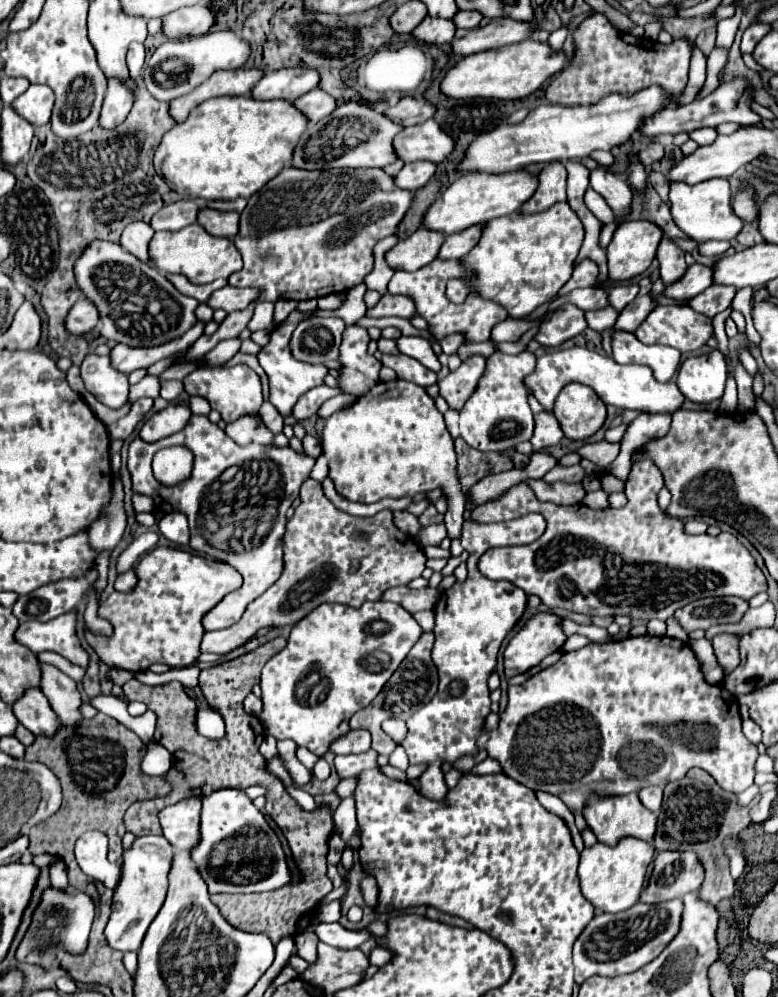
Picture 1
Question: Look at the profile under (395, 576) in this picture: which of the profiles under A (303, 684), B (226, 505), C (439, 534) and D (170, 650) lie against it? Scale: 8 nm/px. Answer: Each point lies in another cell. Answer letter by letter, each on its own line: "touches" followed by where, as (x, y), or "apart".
A: touches (337, 603)
B: touches (264, 591)
C: touches (417, 543)
D: touches (199, 642)

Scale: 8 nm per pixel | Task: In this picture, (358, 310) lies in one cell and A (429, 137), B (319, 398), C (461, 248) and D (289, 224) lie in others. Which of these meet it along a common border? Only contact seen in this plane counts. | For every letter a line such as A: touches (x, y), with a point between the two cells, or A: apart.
A: apart
B: apart
C: apart
D: touches (353, 286)

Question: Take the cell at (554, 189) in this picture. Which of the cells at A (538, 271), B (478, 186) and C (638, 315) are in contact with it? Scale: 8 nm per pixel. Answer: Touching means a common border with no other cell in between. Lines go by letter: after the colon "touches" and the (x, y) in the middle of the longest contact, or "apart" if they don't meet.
A: touches (541, 210)
B: touches (532, 193)
C: apart

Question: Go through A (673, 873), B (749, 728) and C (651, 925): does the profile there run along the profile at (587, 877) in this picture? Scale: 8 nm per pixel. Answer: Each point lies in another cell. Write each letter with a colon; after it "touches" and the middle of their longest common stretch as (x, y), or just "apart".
A: touches (640, 891)
B: apart
C: touches (620, 911)

